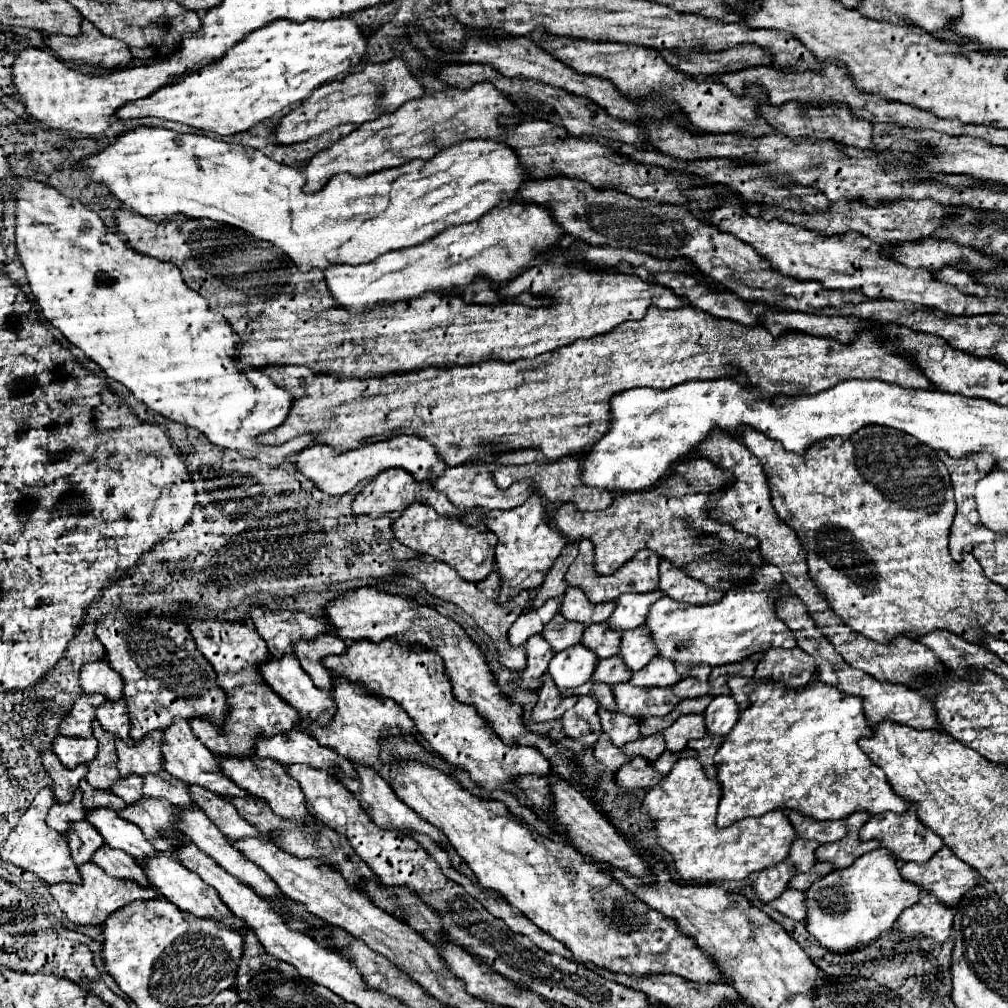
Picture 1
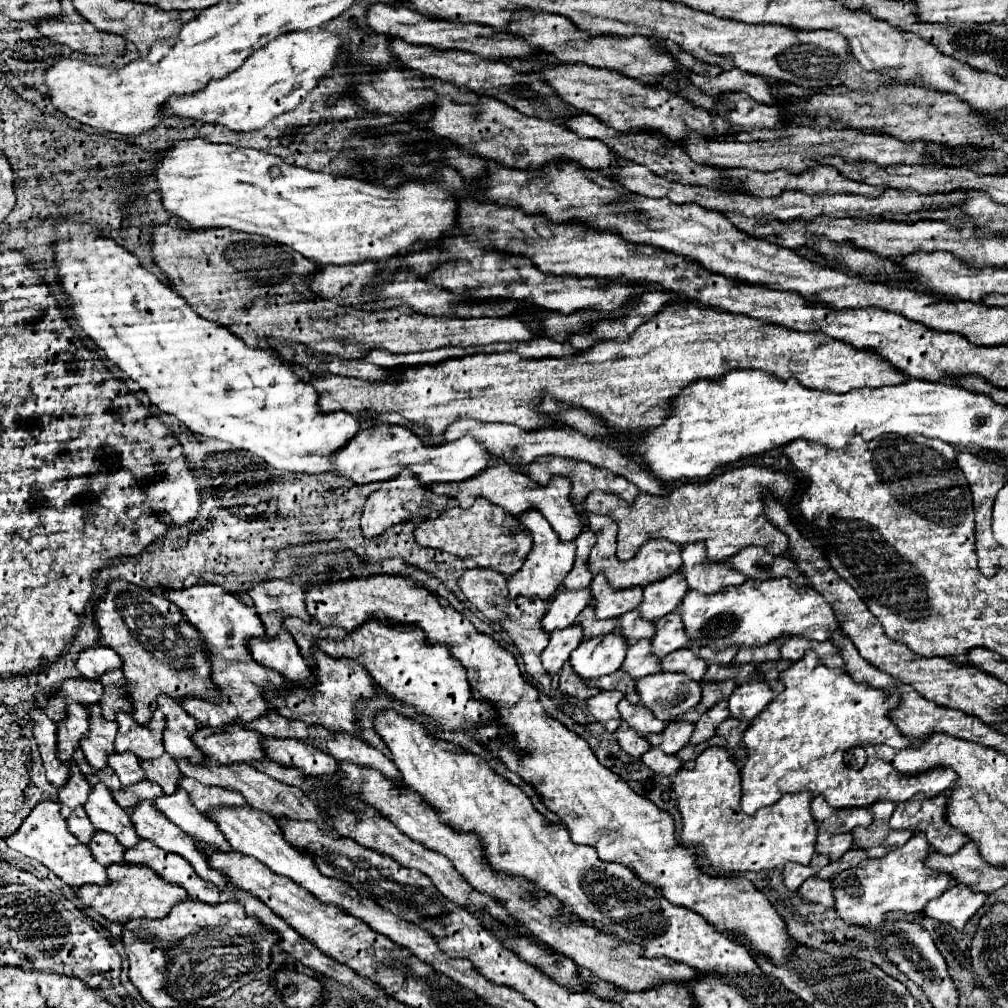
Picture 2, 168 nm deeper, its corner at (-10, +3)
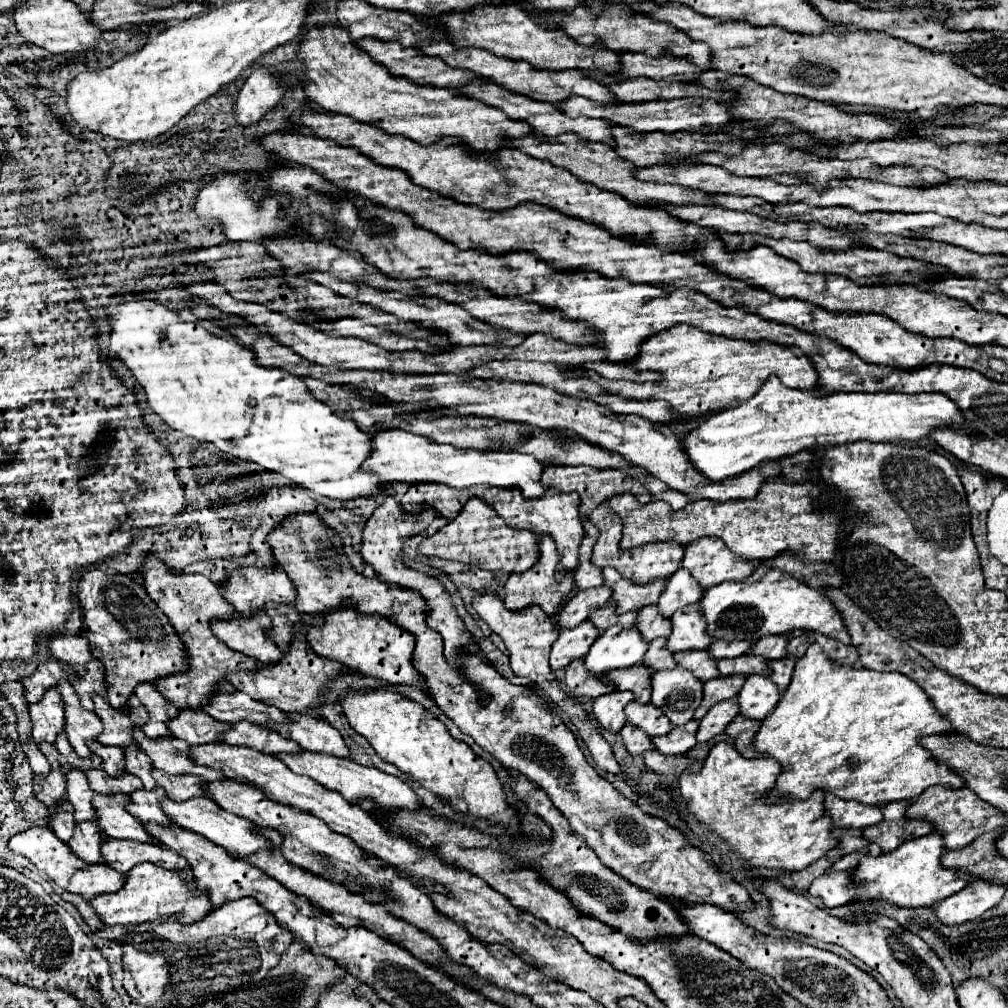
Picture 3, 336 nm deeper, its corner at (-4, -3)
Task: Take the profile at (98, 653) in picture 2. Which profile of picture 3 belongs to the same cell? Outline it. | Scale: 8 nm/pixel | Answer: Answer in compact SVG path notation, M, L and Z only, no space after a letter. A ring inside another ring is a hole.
M81 634L49 638L49 650L55 658L69 664L75 674L85 674L85 664L93 658L89 642Z

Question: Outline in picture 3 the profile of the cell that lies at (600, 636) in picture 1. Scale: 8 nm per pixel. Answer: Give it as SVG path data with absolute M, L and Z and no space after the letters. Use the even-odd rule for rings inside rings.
M647 606L647 608L639 610L637 628L641 630L641 634L643 634L643 638L645 638L647 642L671 634L671 622L669 622L669 618L665 618L665 616L659 612L657 606Z

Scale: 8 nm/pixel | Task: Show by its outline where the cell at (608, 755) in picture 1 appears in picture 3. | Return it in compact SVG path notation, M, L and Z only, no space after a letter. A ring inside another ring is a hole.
M627 724L627 726L621 730L621 738L623 738L623 742L625 742L625 746L627 746L627 752L629 752L631 756L639 756L639 754L655 748L651 736L645 734L643 730L635 730L635 726L631 726L631 724Z

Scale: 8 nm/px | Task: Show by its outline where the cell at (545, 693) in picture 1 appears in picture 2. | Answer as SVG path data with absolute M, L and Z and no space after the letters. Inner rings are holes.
M569 662L563 666L561 674L559 674L559 692L563 692L569 698L577 698L577 700L587 700L595 694L599 694L599 688L589 688L585 686L585 682L571 670Z

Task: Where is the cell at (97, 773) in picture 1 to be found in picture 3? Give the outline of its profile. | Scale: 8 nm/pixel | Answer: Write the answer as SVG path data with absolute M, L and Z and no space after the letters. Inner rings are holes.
M67 678L59 680L57 692L61 694L63 704L65 704L65 732L67 732L67 738L69 738L71 746L75 748L75 752L79 756L89 756L91 750L87 748L85 740L87 738L97 738L103 724L99 722L99 716L95 712L89 712L83 706L79 706L79 698L77 698L75 690L71 690L71 684L67 682Z

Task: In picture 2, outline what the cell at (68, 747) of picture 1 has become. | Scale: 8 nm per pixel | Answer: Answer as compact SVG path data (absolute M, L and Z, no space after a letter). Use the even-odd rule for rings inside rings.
M69 700L67 702L67 718L63 722L57 724L57 744L59 744L59 758L63 762L69 762L73 758L73 754L79 750L81 740L87 736L89 732L89 712Z

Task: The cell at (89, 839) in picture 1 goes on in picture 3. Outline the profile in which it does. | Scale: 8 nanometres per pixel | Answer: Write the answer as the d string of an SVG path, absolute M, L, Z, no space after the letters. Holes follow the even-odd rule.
M61 802L55 810L51 810L51 828L55 836L59 836L63 842L67 842L75 828L75 818L71 810L71 802Z

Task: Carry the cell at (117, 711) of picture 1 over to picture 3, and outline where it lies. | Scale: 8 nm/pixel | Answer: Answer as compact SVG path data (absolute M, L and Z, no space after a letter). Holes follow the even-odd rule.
M91 660L87 664L87 672L83 676L77 676L71 680L75 694L79 696L79 702L83 708L93 710L93 696L105 696L105 678L103 678L103 662L101 660Z

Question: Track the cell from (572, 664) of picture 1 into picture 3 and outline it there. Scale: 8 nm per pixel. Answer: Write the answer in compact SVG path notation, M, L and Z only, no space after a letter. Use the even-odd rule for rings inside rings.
M615 624L595 640L585 656L585 666L593 674L605 674L615 668L635 666L643 660L647 648L649 642L643 640L641 632L635 626L623 628Z

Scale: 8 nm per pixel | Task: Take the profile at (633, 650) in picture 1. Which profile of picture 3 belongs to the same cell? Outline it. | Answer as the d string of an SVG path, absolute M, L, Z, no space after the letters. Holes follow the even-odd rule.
M699 604L683 606L671 616L673 632L667 638L667 648L671 652L679 650L705 650L713 642L707 632L707 622L703 620L703 610Z

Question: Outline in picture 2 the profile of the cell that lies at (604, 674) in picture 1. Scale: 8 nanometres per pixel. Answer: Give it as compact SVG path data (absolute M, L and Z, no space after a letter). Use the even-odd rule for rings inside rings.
M639 640L627 648L627 656L621 664L621 670L627 672L633 680L637 680L641 676L661 672L657 664L659 660L653 660L653 656L649 656L649 640Z

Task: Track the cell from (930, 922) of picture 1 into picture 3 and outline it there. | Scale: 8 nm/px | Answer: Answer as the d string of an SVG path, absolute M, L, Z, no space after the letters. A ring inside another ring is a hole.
M975 878L963 890L959 890L959 894L953 894L951 898L945 898L941 904L937 904L935 912L943 924L959 926L963 922L979 918L983 912L999 904L1005 890L1007 886L1001 882Z

